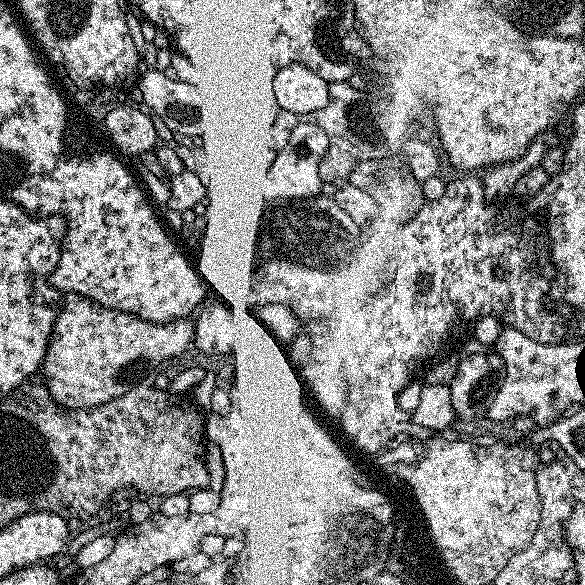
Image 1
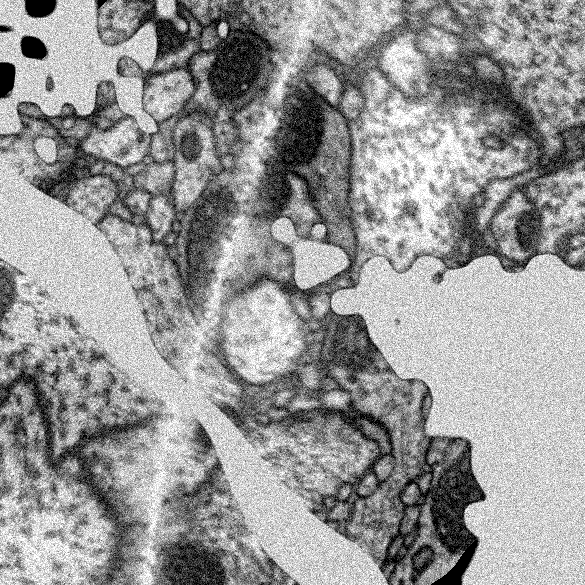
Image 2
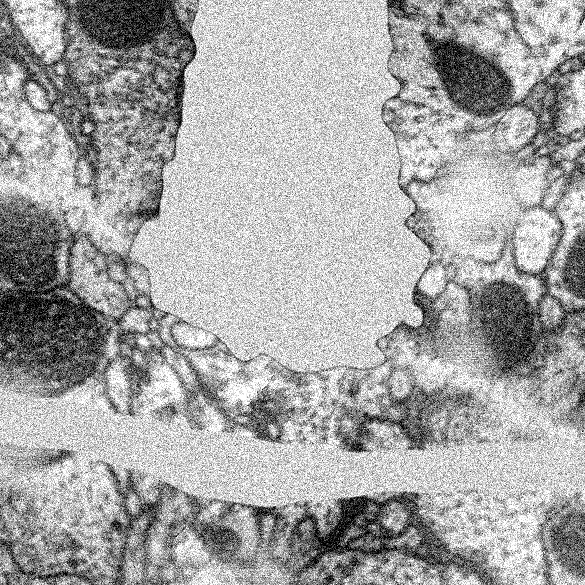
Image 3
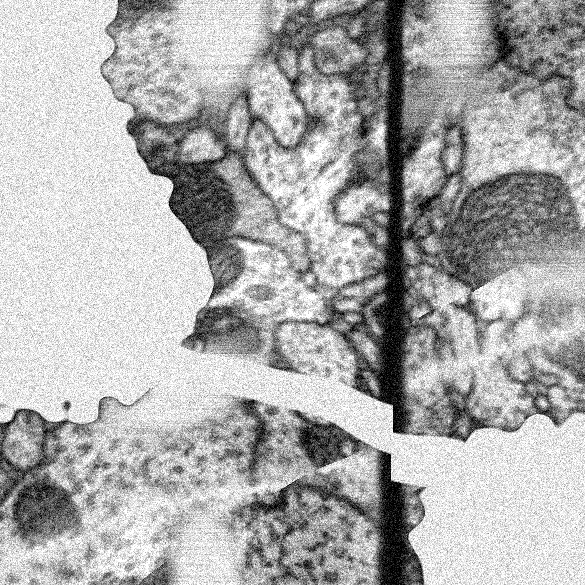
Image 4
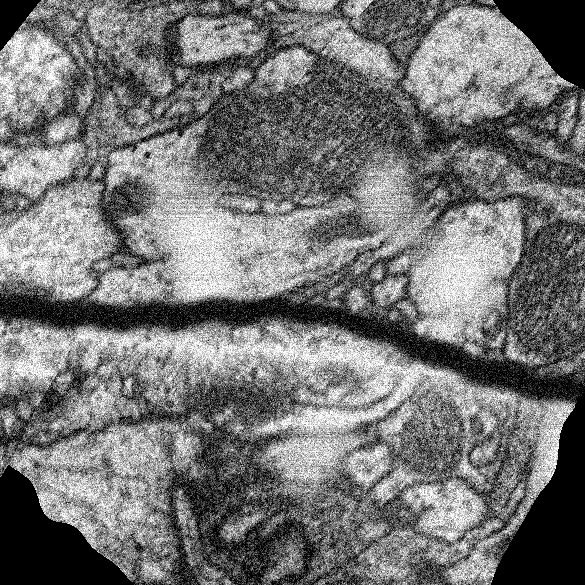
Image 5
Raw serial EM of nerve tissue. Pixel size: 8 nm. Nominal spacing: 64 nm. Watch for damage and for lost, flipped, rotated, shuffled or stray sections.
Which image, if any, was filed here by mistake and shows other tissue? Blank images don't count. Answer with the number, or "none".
5

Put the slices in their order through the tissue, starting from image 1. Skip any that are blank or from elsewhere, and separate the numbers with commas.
1, 2, 3, 4

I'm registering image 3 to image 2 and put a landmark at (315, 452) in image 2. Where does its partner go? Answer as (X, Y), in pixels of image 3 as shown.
(134, 161)

